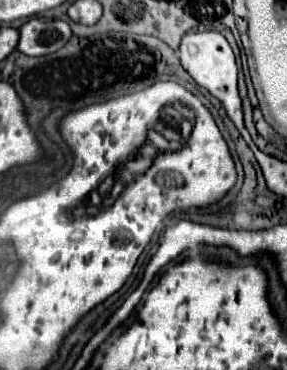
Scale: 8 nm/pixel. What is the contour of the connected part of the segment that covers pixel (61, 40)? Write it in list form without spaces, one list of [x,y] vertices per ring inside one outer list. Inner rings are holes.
[[[32,18],[20,28],[18,50],[26,56],[46,56],[60,50],[72,36],[66,22],[54,18]]]

